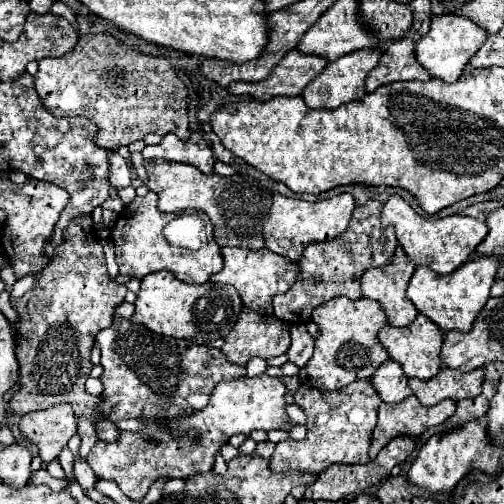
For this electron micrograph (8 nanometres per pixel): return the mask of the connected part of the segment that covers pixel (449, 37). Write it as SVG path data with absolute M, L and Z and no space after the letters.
M433 16L429 32L415 44L415 56L431 78L455 82L459 80L469 58L485 44L485 40L487 40L487 32L475 26L465 16Z

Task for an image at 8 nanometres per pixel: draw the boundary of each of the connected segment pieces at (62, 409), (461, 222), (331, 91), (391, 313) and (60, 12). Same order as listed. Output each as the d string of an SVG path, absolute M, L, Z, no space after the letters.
M57 404L41 412L29 412L19 420L21 434L37 444L43 464L49 464L77 432L77 422L69 404Z
M399 194L391 196L387 200L387 204L383 206L381 224L383 224L383 228L387 228L387 226L395 228L399 246L403 248L403 252L407 256L411 256L411 260L417 266L427 266L441 276L449 274L455 268L459 268L461 264L465 264L469 260L469 254L481 244L481 240L489 232L485 222L479 222L469 216L459 216L459 214L447 216L441 220L427 220L425 216L419 216Z
M363 48L345 54L335 62L329 62L323 68L323 72L315 80L311 80L311 84L307 84L307 88L301 92L301 98L309 108L327 108L327 110L339 108L341 104L351 100L361 100L365 96L365 76L377 66L379 56L381 52L377 48Z
M397 248L391 264L371 268L361 276L363 298L379 302L391 326L409 326L417 316L415 306L405 296L413 272L415 264Z
M55 1L51 7L50 12L56 16L60 16L68 20L75 28L78 37L80 37L81 34L76 22L75 14L66 4L63 4L63 2Z

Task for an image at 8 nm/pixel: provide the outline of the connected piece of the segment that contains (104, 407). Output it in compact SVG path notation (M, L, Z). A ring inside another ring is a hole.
M121 302L115 308L113 324L95 336L95 346L101 350L101 382L105 386L97 406L101 420L117 422L123 418L189 416L208 404L211 392L219 382L247 375L245 367L231 364L218 350L224 339L217 340L215 348L207 348L189 340L153 334L143 326L131 324L131 316L133 304Z

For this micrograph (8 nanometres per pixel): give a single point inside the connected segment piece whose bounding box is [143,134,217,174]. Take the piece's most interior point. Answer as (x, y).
(196, 151)

